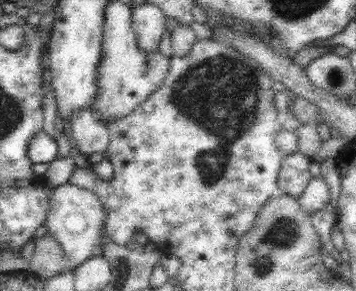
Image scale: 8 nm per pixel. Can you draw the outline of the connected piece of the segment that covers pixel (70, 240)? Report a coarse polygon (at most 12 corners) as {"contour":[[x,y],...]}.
{"contour":[[52,188],[47,233],[71,269],[95,256],[107,213],[94,192]]}

